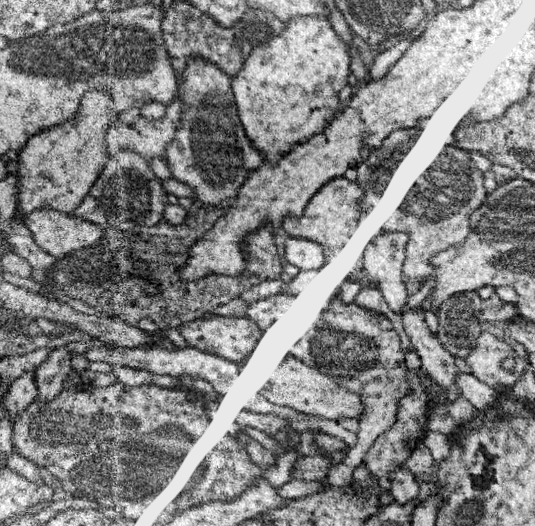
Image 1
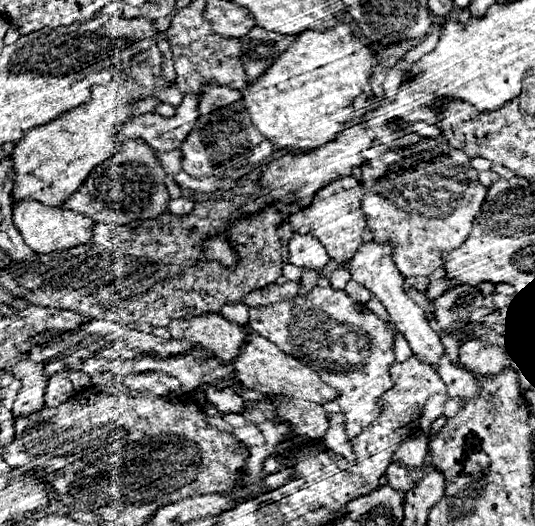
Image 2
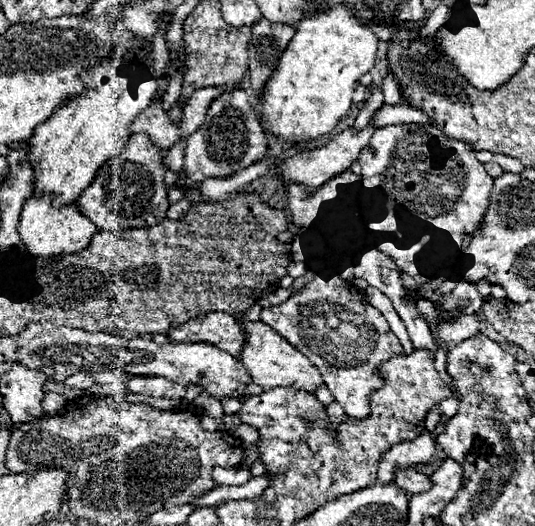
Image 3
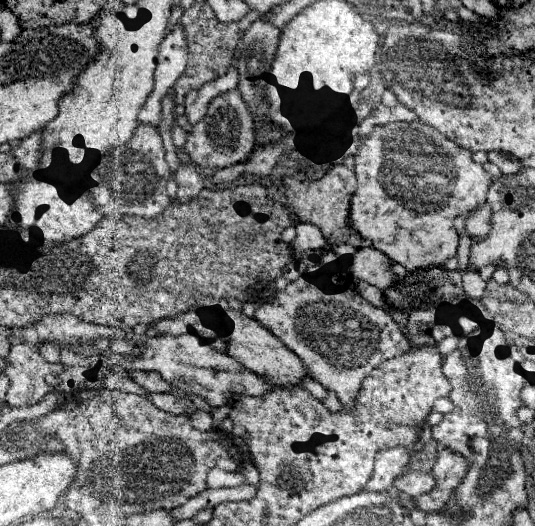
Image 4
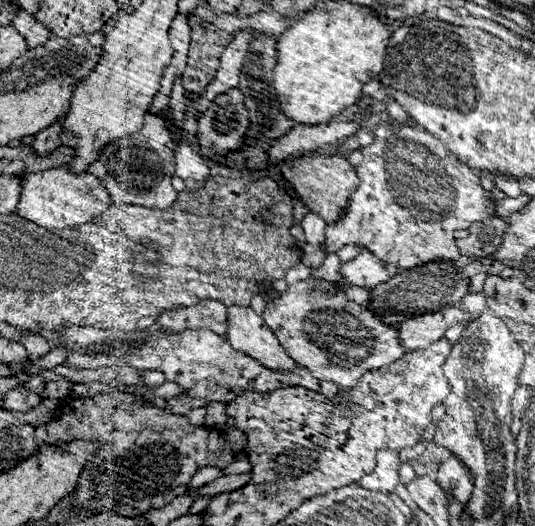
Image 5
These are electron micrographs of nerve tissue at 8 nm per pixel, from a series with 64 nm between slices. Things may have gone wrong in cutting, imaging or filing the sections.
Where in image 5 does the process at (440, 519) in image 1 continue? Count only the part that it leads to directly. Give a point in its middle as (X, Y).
(484, 369)

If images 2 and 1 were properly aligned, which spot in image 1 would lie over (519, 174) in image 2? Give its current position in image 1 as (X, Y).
(524, 175)

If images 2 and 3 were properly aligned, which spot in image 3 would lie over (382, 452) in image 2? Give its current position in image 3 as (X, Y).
(382, 449)

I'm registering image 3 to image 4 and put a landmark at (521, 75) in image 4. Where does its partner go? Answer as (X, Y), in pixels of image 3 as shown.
(517, 70)

